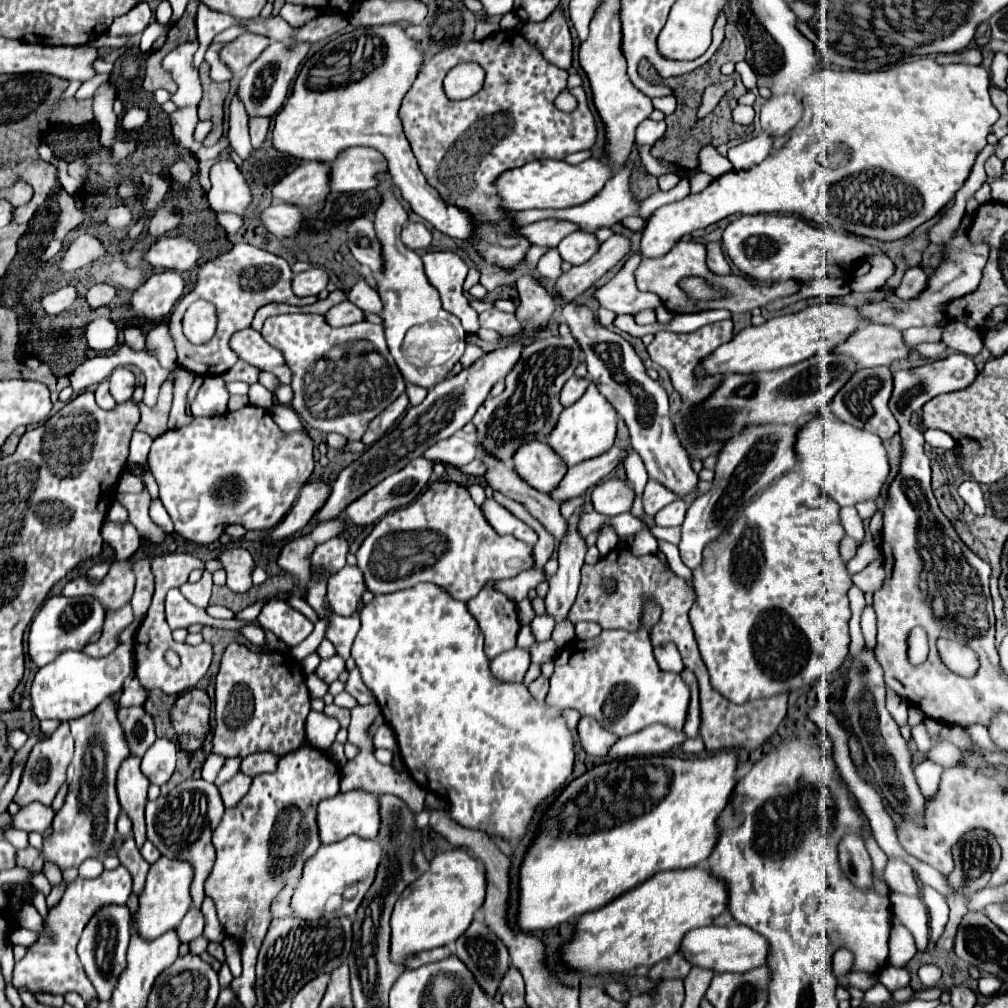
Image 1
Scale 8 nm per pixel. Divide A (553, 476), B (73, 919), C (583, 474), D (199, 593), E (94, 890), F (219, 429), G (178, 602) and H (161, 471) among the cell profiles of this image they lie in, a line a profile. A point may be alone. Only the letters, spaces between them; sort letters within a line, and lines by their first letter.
A
B E
C
D
F H
G

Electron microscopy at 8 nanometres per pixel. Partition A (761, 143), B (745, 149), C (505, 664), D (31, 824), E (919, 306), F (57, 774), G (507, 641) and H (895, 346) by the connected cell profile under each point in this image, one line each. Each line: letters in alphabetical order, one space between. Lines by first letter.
A B
C
D
E
F
G
H

